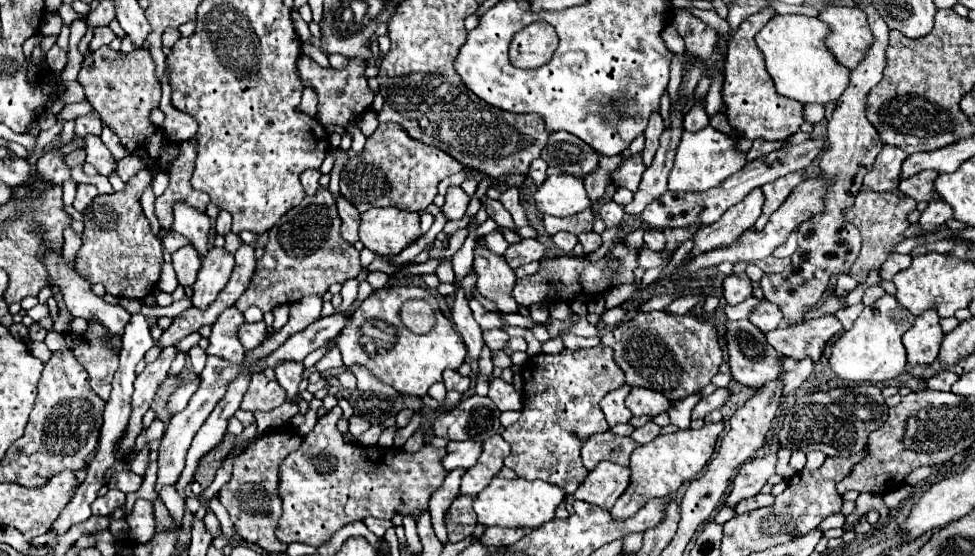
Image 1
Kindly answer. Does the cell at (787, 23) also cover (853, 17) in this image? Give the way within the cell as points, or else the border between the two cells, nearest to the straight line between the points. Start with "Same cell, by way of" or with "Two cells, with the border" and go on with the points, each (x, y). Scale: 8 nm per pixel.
Two cells, with the border (818, 17), (830, 29), (830, 33), (825, 37), (824, 44), (830, 51), (831, 57), (834, 57), (835, 61), (838, 61), (842, 66), (850, 69)

